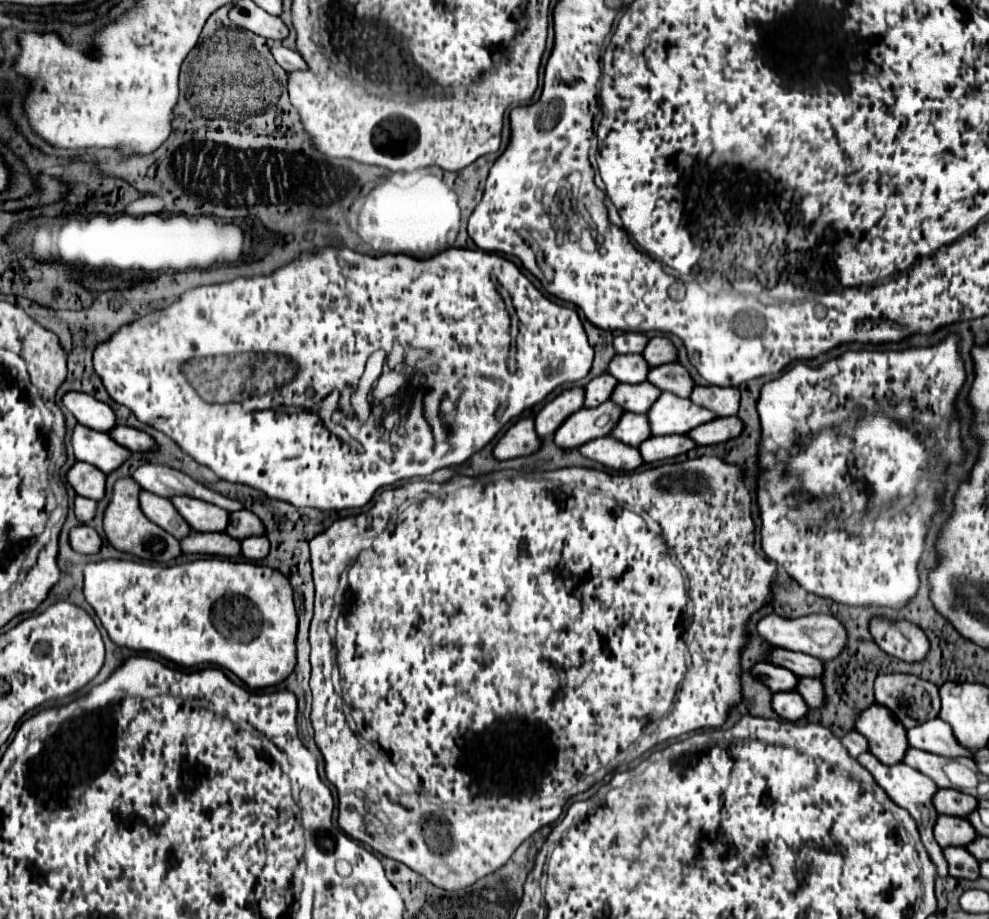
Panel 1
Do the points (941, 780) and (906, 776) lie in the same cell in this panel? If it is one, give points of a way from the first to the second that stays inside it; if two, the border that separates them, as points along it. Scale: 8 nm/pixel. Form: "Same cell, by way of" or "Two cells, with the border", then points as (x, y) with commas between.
Two cells, with the border (902, 762), (920, 771), (923, 775), (930, 777), (938, 788)

